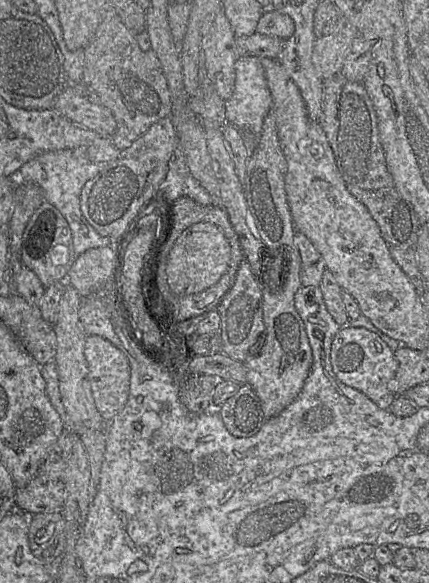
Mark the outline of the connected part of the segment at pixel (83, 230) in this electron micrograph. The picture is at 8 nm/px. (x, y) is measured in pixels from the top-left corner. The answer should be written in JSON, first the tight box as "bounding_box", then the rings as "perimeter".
{"bounding_box":[17,147,115,255],"perimeter":[[[78,147],[41,153],[26,162],[17,172],[17,179],[37,184],[43,190],[45,199],[66,218],[72,232],[76,255],[91,248],[115,247],[110,238],[100,235],[95,230],[80,208],[80,195],[84,184],[95,177],[103,169],[104,164],[90,161],[86,147]]]}

